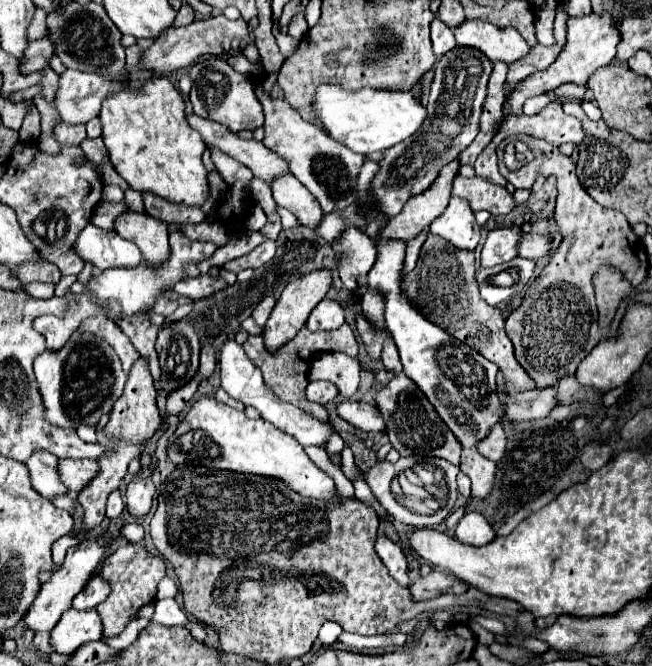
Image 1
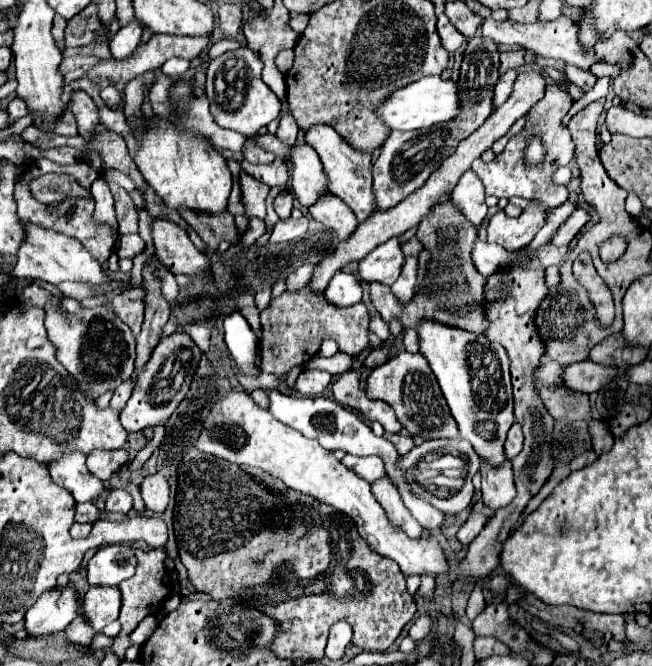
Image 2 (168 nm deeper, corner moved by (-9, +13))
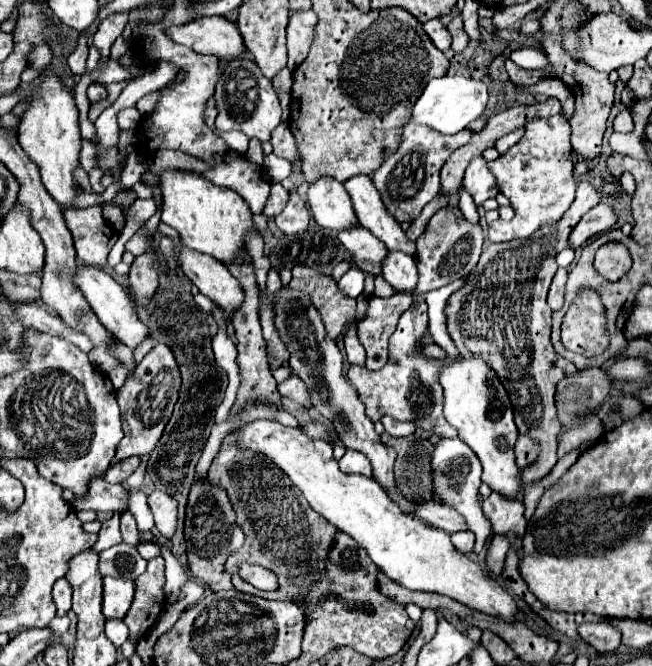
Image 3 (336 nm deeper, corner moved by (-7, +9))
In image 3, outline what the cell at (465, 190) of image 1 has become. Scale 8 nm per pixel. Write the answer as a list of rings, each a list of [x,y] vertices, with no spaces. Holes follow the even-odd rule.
[[[552,115],[546,119],[534,117],[526,125],[524,137],[496,161],[490,161],[488,169],[492,169],[492,175],[498,181],[498,191],[510,199],[510,205],[516,213],[512,221],[496,219],[488,225],[488,239],[492,243],[526,239],[536,229],[560,221],[560,217],[572,205],[578,187],[572,177],[574,163],[568,119],[562,115]]]

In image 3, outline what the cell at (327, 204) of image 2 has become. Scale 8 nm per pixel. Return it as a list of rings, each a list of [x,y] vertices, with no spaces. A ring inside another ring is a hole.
[[[362,225],[340,231],[338,239],[348,249],[348,253],[352,255],[352,261],[358,269],[362,269],[364,273],[380,275],[380,261],[388,253],[388,249],[384,247],[382,241],[376,241],[376,237]]]

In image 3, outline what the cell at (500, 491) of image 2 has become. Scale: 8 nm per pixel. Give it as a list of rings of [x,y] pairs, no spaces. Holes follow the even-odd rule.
[[[492,491],[490,497],[482,501],[482,509],[492,523],[492,531],[508,535],[510,543],[518,545],[520,557],[522,557],[522,541],[518,541],[518,535],[524,535],[526,531],[526,519],[522,517],[524,505],[516,499],[510,499]]]

